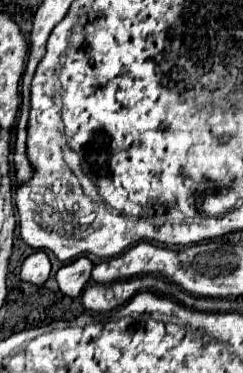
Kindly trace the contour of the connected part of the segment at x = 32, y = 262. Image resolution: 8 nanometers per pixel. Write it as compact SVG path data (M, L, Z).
M35 251L33 255L29 255L23 265L21 265L21 281L27 281L35 287L41 287L47 279L49 279L49 271L51 271L51 263L47 253L43 251Z

